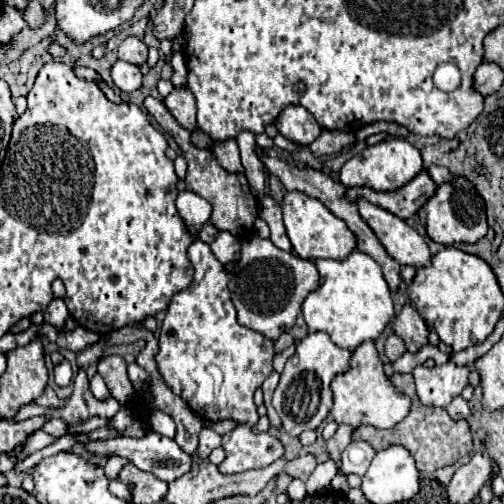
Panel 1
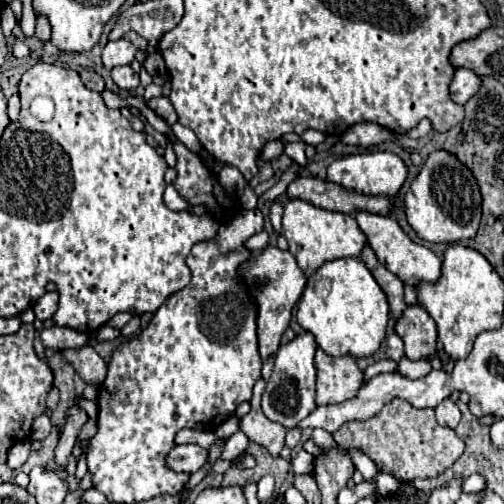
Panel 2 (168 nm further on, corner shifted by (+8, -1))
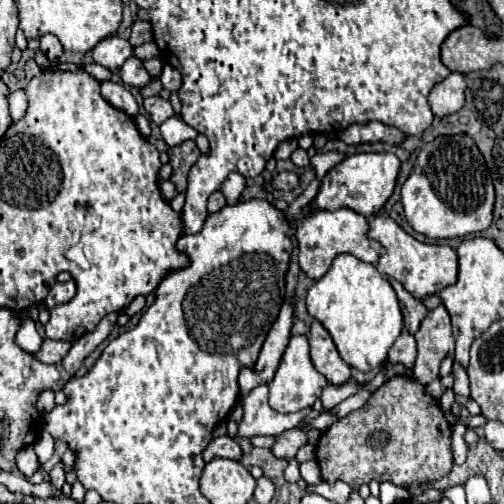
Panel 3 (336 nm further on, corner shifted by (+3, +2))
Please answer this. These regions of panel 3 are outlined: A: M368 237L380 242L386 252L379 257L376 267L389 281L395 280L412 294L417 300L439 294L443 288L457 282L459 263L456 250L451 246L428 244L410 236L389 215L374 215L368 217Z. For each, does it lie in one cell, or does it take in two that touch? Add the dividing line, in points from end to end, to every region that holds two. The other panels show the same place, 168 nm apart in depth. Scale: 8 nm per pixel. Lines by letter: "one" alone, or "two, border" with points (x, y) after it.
A: one

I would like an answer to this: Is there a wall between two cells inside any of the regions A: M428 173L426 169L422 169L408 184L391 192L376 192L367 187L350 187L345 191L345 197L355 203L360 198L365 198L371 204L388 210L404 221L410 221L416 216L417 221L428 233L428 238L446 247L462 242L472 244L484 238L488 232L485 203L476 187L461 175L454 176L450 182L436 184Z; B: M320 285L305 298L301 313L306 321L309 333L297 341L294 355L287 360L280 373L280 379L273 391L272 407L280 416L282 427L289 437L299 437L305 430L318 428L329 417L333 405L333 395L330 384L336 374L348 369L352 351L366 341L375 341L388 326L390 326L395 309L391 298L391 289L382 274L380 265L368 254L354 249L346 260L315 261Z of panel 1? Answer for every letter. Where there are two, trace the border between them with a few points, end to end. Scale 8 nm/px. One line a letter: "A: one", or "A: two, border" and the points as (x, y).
A: two, border (437, 184), (433, 193), (418, 208), (416, 215)
B: two, border (309, 333), (323, 331), (339, 347), (351, 351)

